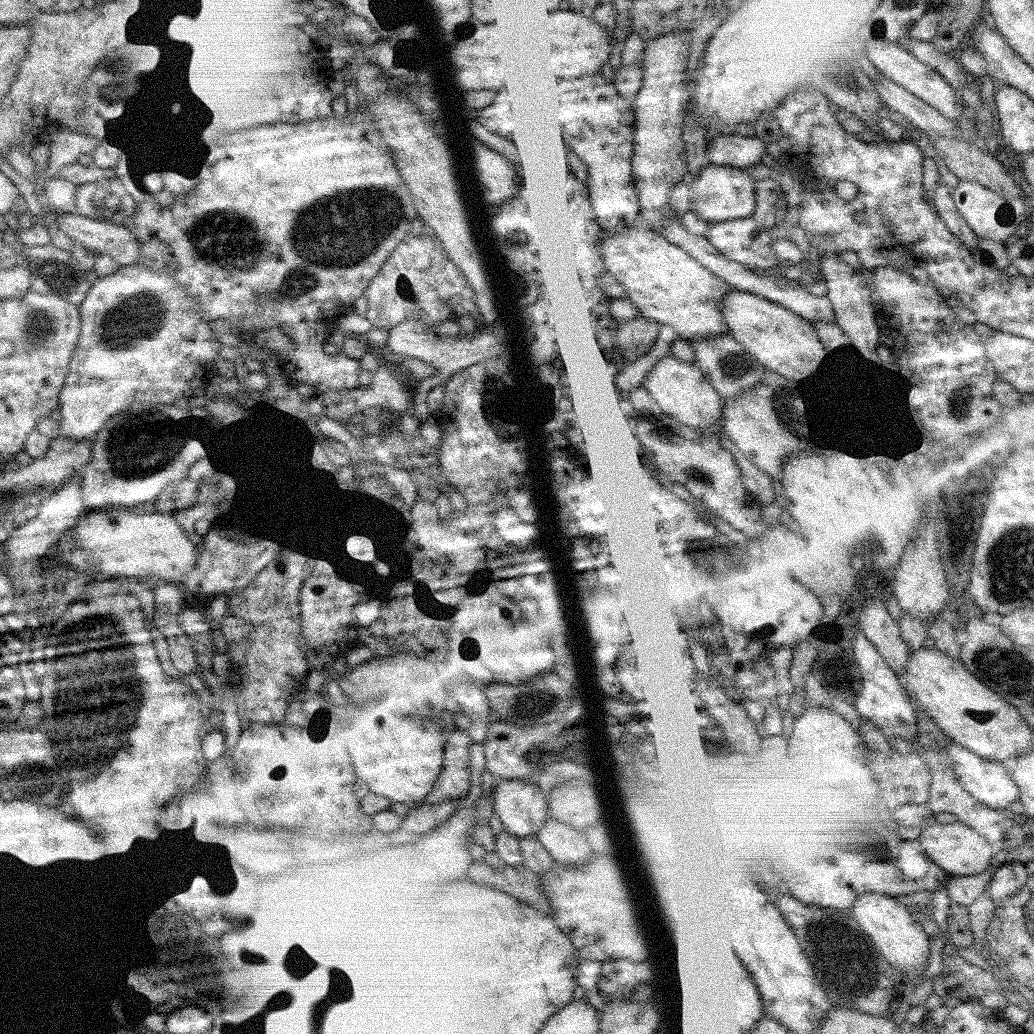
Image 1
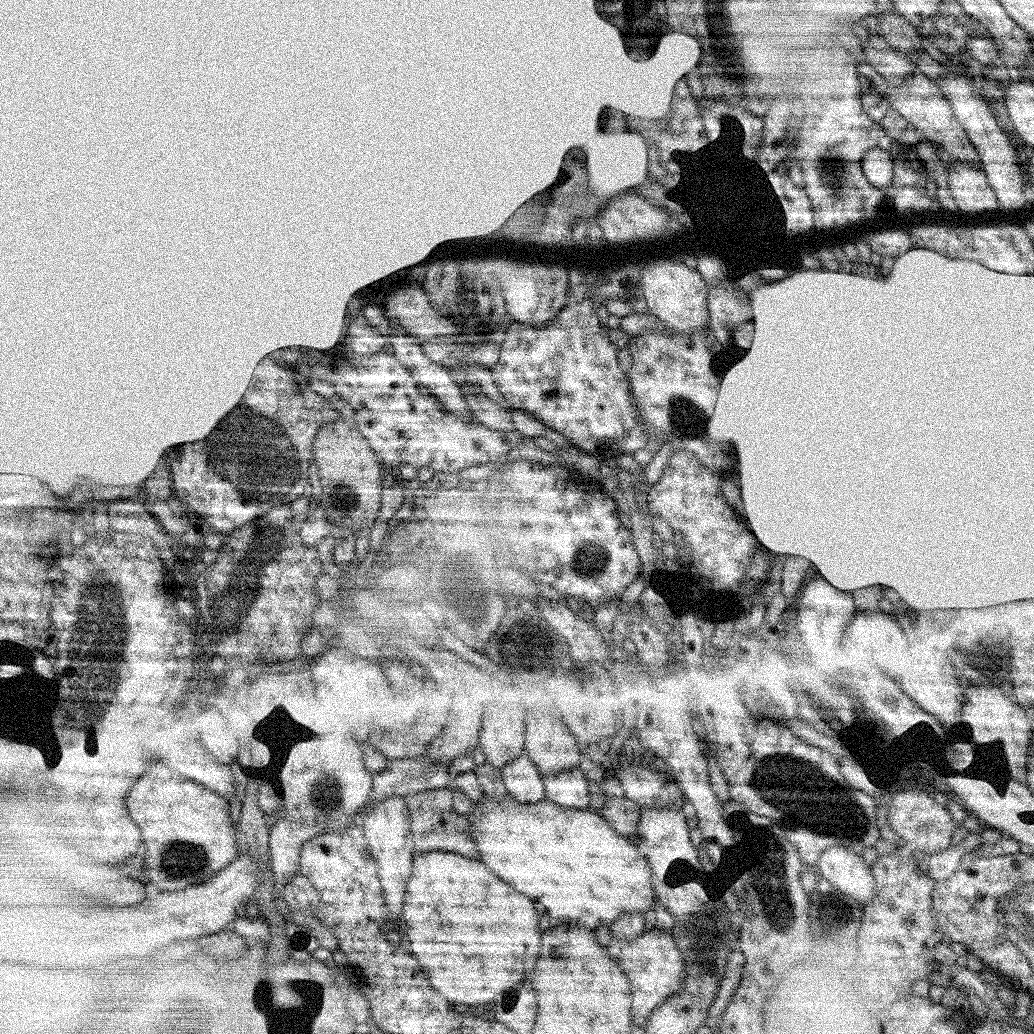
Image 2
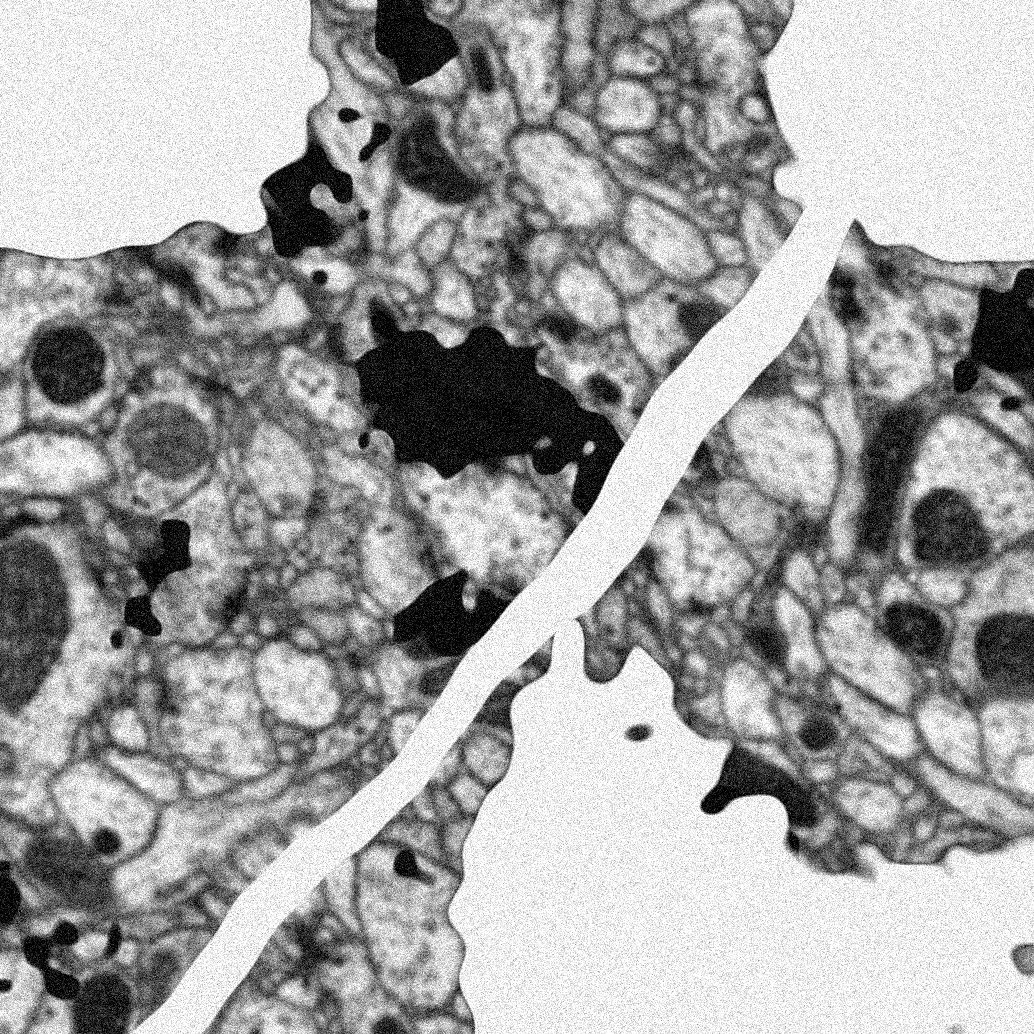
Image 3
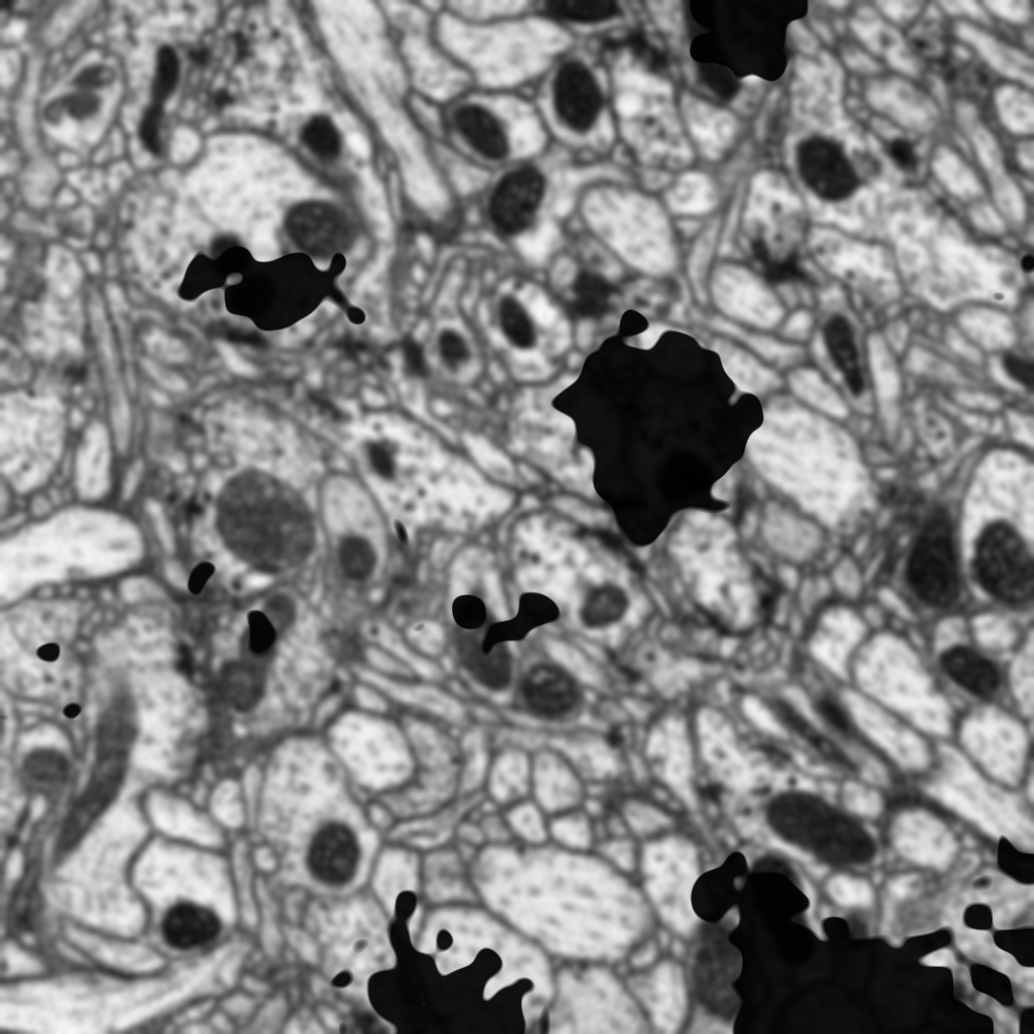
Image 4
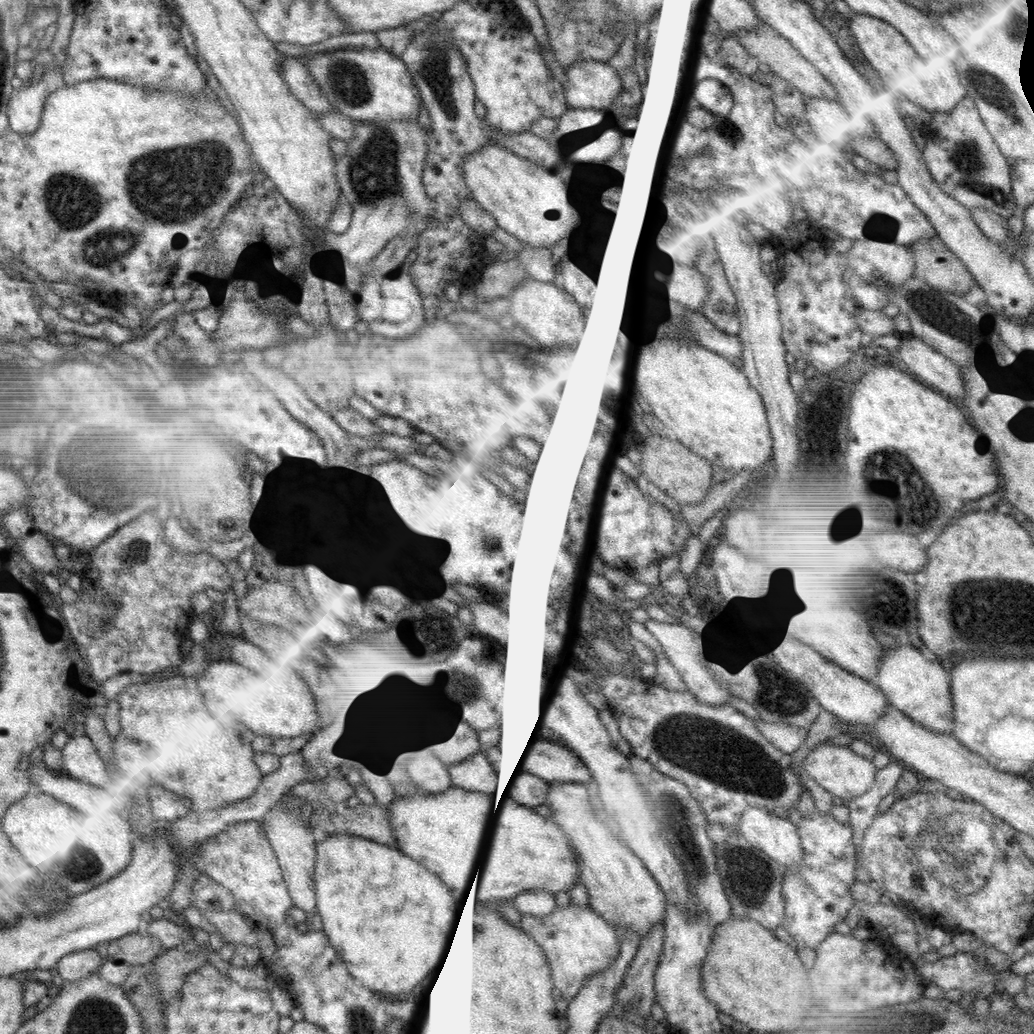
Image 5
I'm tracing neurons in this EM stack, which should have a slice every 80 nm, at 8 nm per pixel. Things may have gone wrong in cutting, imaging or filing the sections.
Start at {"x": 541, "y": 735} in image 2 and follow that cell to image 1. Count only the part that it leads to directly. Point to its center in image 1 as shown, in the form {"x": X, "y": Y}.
{"x": 577, "y": 804}

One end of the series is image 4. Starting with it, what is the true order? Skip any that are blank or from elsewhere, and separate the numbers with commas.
4, 2, 5, 3, 1

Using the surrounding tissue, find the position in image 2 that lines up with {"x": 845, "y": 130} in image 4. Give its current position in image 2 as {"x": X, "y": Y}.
{"x": 857, "y": 129}

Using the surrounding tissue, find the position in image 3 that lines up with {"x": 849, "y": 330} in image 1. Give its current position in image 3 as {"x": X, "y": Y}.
{"x": 755, "y": 246}

